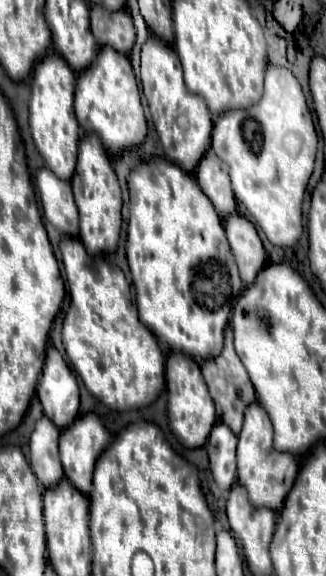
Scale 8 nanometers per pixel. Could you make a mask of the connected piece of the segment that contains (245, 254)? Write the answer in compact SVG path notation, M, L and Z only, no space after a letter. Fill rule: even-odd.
M232 212L224 220L224 230L230 242L230 248L236 256L240 278L244 286L248 286L254 282L256 274L266 264L266 250L262 246L262 240L256 232L256 226L248 218L240 216L238 212Z

